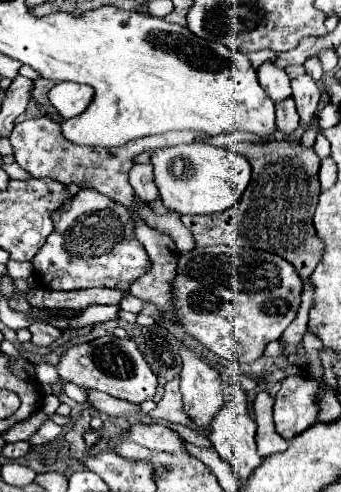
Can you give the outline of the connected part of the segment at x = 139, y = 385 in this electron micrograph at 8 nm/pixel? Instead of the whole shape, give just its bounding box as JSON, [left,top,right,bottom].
[52,336,158,404]

